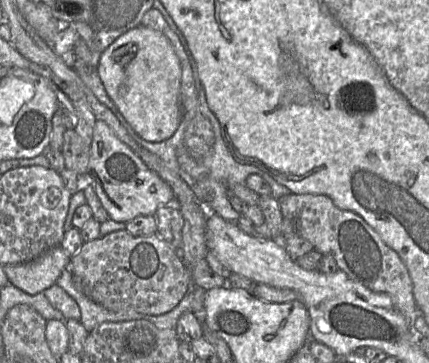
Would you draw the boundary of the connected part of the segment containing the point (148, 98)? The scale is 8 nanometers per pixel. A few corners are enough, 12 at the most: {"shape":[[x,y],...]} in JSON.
{"shape":[[162,32],[101,53],[110,99],[143,139],[182,120],[182,69]]}

